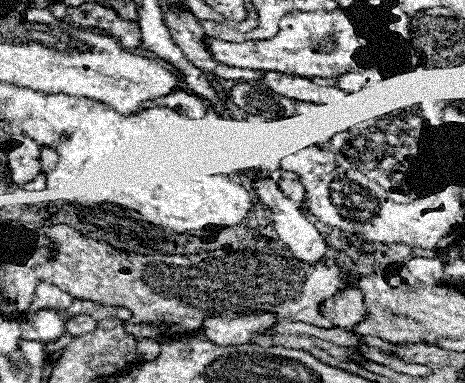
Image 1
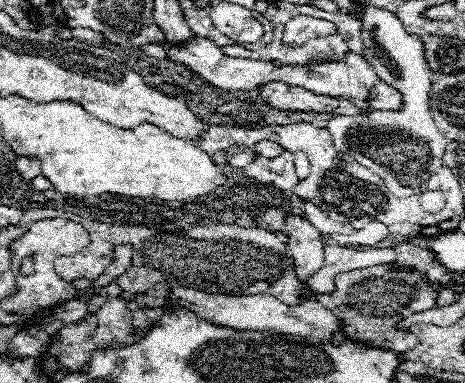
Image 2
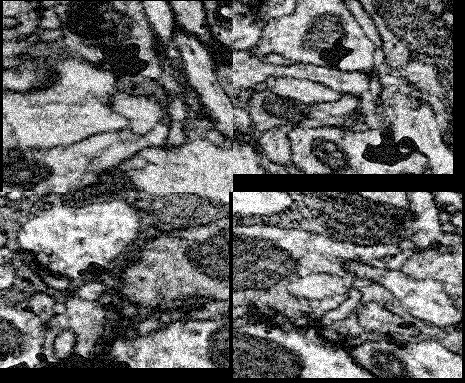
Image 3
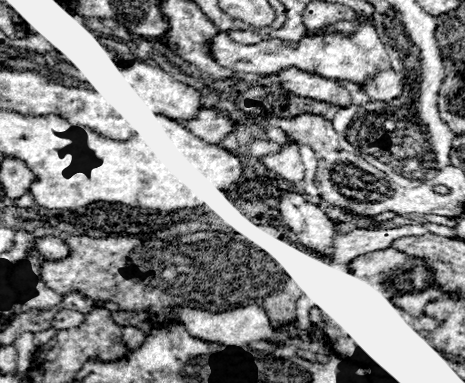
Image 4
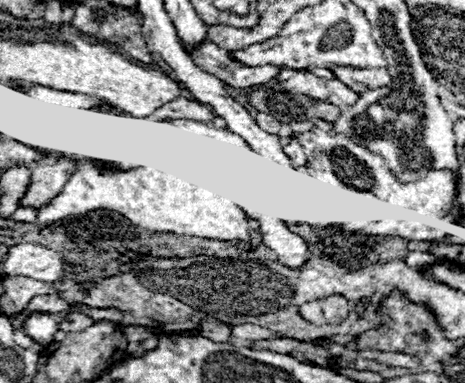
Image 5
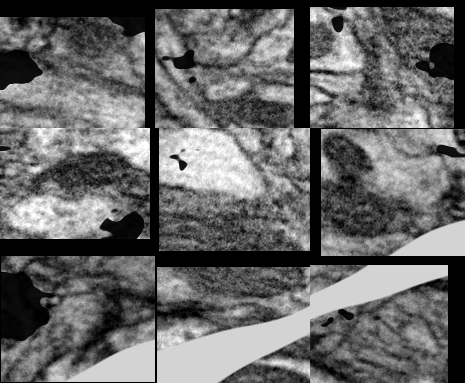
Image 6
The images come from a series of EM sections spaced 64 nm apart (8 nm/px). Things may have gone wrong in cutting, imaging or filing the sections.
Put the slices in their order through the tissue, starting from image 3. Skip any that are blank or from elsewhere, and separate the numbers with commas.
3, 6, 5, 1, 4, 2

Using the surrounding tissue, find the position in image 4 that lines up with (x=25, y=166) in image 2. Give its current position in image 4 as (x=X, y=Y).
(x=12, y=179)

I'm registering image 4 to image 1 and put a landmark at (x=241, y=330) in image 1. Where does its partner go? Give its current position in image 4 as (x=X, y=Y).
(x=225, y=328)

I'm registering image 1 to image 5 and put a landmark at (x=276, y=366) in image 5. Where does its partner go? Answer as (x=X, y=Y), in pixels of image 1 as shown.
(x=286, y=360)

